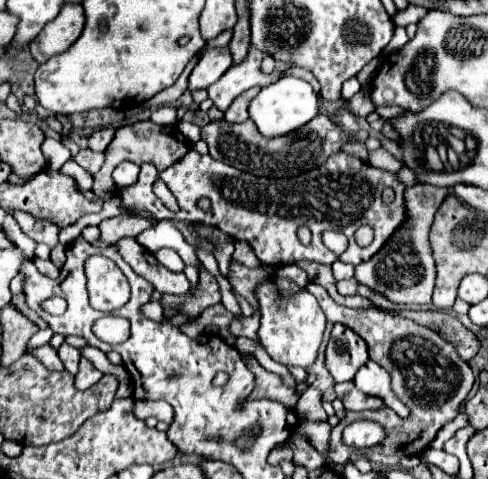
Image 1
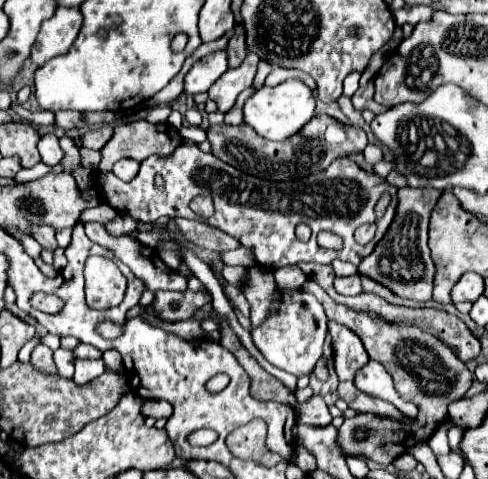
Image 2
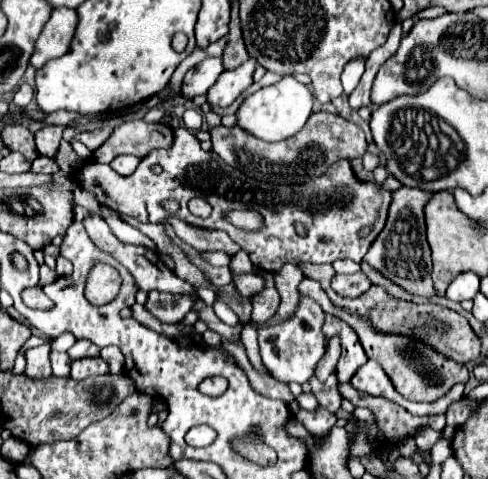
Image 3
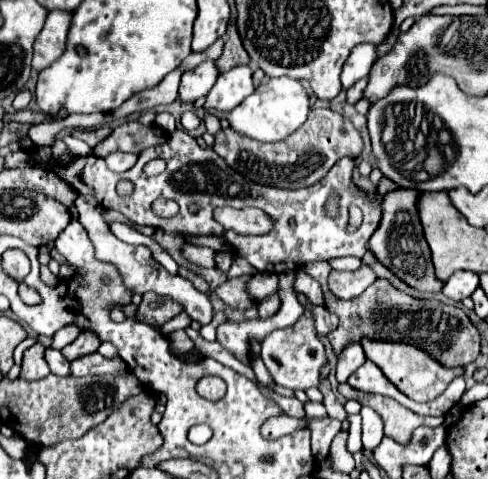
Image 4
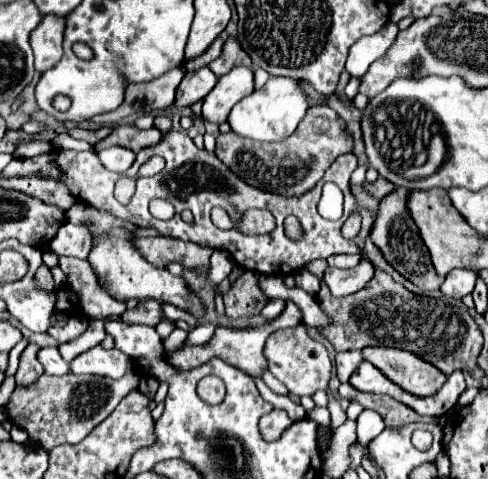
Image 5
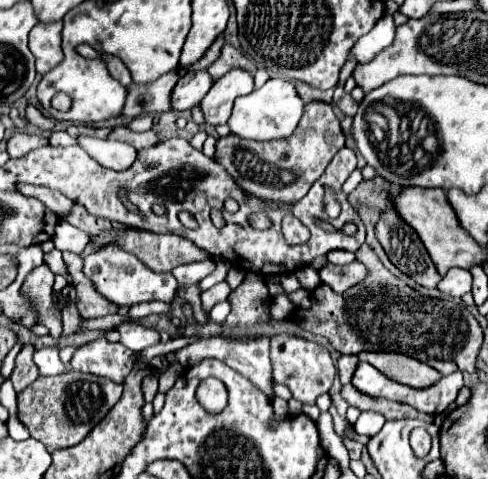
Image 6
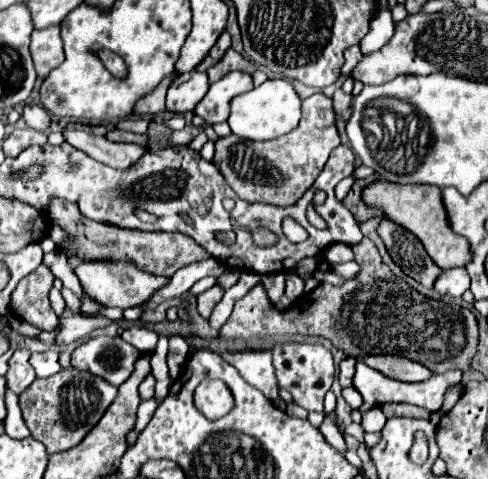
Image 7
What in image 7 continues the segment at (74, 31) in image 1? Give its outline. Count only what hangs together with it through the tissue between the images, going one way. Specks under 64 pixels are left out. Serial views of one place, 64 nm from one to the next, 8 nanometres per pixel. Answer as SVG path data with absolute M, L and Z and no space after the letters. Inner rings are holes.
M60 26L34 30L30 42L30 54L36 66L38 78L46 78L60 62L64 62L64 50L60 40Z

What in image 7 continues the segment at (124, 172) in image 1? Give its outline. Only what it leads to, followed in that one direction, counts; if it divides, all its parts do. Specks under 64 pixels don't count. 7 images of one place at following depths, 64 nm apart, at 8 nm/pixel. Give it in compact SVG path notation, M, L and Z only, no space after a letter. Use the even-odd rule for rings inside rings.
M64 128L62 136L66 138L68 144L72 144L74 148L80 148L94 160L100 160L102 164L108 164L120 170L136 164L146 154L146 148L138 144L116 144L116 142L106 140L104 136L94 136L82 130Z

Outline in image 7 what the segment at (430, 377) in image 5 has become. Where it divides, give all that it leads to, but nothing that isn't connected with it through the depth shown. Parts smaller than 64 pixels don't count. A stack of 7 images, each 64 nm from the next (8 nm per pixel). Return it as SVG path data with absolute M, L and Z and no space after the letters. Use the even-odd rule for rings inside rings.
M364 356L362 362L368 364L370 368L376 368L388 378L402 380L402 382L420 382L432 374L422 364L404 360L402 356Z

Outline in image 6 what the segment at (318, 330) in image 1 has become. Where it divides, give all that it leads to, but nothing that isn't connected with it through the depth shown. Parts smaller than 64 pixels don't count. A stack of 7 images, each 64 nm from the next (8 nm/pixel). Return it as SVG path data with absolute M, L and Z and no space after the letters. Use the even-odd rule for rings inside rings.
M286 334L274 336L270 340L270 360L274 368L272 372L274 382L288 386L292 396L300 400L302 404L316 404L318 396L330 390L332 380L336 376L336 368L334 368L330 352L316 342L308 342L296 336L286 336Z

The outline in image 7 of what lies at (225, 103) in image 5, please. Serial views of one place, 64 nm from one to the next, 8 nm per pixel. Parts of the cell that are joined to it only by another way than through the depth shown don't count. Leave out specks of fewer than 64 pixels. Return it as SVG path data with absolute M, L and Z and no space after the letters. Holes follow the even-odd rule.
M230 72L210 86L206 96L194 108L194 114L204 118L206 124L224 122L230 114L230 100L238 94L252 90L252 76L244 72Z

